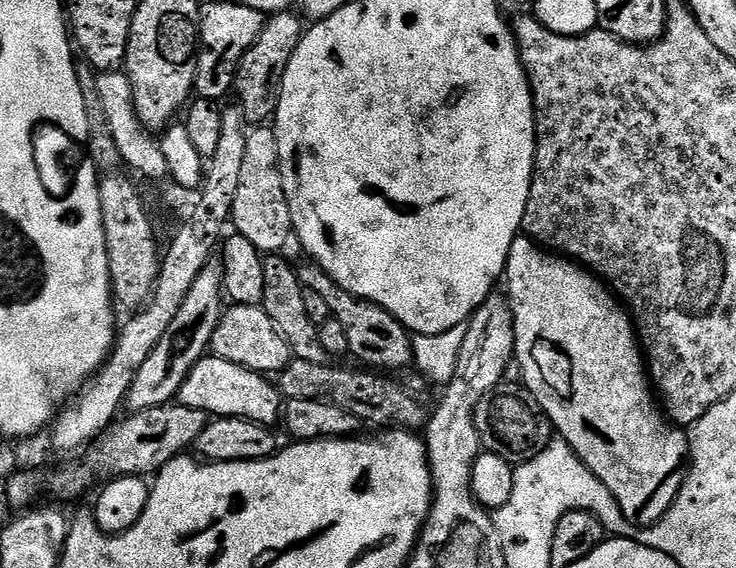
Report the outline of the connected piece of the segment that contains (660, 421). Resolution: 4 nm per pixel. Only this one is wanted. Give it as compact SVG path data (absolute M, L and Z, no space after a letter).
M523 234L510 246L507 280L506 299L512 309L516 339L514 360L520 364L524 387L538 398L538 406L552 419L559 439L571 446L610 494L614 494L624 517L637 529L656 524L670 510L684 485L690 463L690 436L668 419L654 395L642 344L625 305L599 276L545 250Z

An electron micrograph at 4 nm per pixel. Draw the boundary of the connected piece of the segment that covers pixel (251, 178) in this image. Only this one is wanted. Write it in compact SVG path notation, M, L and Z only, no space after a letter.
M256 126L248 133L242 175L234 197L230 224L237 233L252 242L260 254L283 253L288 239L293 239L290 206L286 202L286 190L282 190L282 170L275 127Z

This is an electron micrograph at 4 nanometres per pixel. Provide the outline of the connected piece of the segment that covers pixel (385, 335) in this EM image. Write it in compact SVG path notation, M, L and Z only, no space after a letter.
M308 262L305 268L301 267L299 274L300 283L318 290L329 306L331 317L342 322L349 342L349 353L356 355L361 360L361 365L372 370L396 374L392 372L398 371L399 368L407 369L413 363L413 333L409 332L402 322L398 322L394 314L390 314L382 306L372 304L369 300L359 300L354 294L342 290L342 286L338 286L338 282L334 282L334 278L330 278L330 274L326 274L326 270L322 270L314 262Z

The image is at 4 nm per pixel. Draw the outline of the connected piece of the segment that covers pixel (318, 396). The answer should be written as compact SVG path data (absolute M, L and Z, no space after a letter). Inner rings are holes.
M293 359L278 376L278 387L285 401L321 400L342 406L365 425L377 424L380 430L420 430L429 420L429 409L424 409L419 395L413 394L403 383L384 374L356 368L332 368L331 363L319 364ZM364 371L364 372L359 372Z

